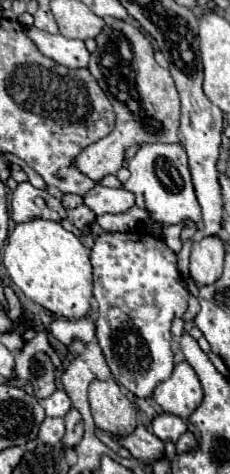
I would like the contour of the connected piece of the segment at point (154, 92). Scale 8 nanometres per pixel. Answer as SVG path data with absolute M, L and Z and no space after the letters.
M106 18L104 30L96 36L96 44L98 48L94 54L90 54L88 70L108 96L116 112L116 126L108 138L102 138L100 142L84 148L74 158L74 166L90 180L100 182L106 176L118 174L122 168L124 150L134 144L180 144L180 98L170 72L156 64L150 42L136 26L124 20Z

